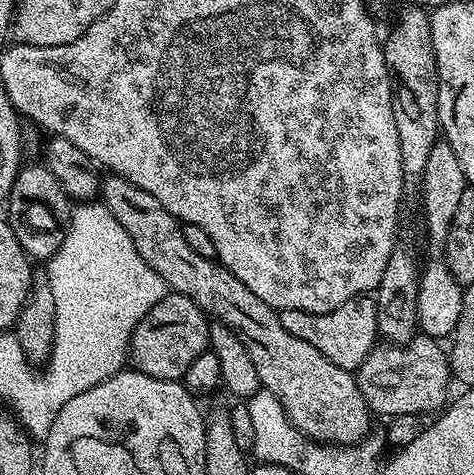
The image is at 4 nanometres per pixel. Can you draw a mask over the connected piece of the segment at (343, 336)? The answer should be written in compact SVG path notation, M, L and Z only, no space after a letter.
M369 294L358 295L355 299L344 301L336 309L328 313L308 313L300 309L278 311L280 325L292 333L292 337L300 337L300 341L308 341L312 349L324 353L332 365L351 373L357 372L358 366L369 357L379 342L378 305Z

